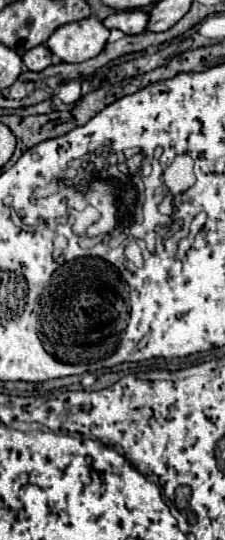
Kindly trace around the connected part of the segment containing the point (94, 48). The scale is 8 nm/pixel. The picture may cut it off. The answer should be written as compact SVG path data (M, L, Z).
M88 17L58 27L46 45L64 63L82 63L104 49L108 35L110 31L96 17Z

